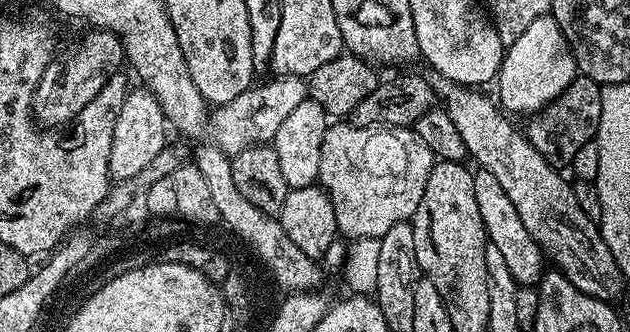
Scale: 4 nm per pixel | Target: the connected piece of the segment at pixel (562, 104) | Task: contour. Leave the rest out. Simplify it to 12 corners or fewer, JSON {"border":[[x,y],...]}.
{"border":[[579,74],[530,117],[527,141],[554,168],[595,140],[603,88]]}

